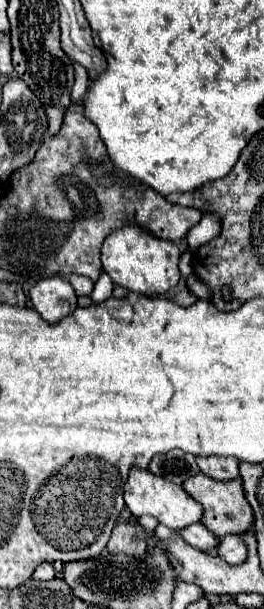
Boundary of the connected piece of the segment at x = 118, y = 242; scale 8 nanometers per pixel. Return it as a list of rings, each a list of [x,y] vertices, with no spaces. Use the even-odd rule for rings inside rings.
[[[136,224],[112,232],[102,244],[102,268],[112,278],[112,282],[144,296],[168,292],[172,286],[178,284],[180,280],[178,258],[180,252],[172,242],[154,238]]]

